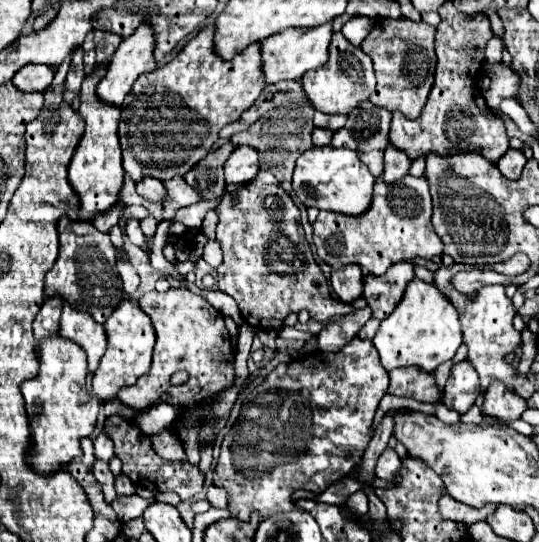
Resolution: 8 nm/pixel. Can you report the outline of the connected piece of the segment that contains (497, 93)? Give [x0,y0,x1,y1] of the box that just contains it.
[483,63,521,107]

